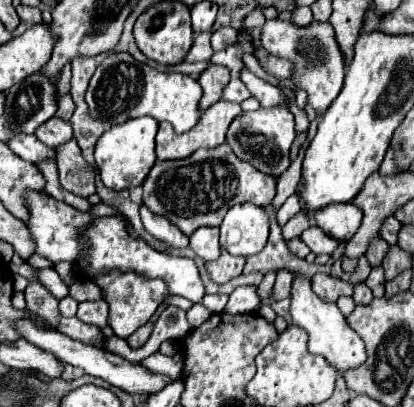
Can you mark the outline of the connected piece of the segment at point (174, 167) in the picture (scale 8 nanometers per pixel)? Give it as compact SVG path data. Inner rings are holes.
M224 143L214 149L198 149L180 161L158 161L144 181L142 201L150 211L170 219L184 235L194 233L204 225L220 225L230 207L238 203L254 203L266 207L276 195L276 177L254 169L250 163L238 159Z

